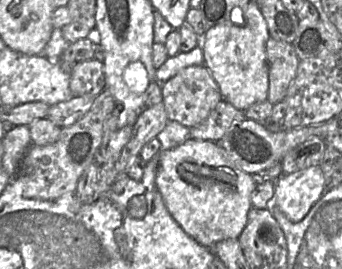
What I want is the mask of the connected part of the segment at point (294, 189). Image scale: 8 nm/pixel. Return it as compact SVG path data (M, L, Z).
M319 165L290 174L276 182L272 203L294 223L302 221L325 193L325 178Z

